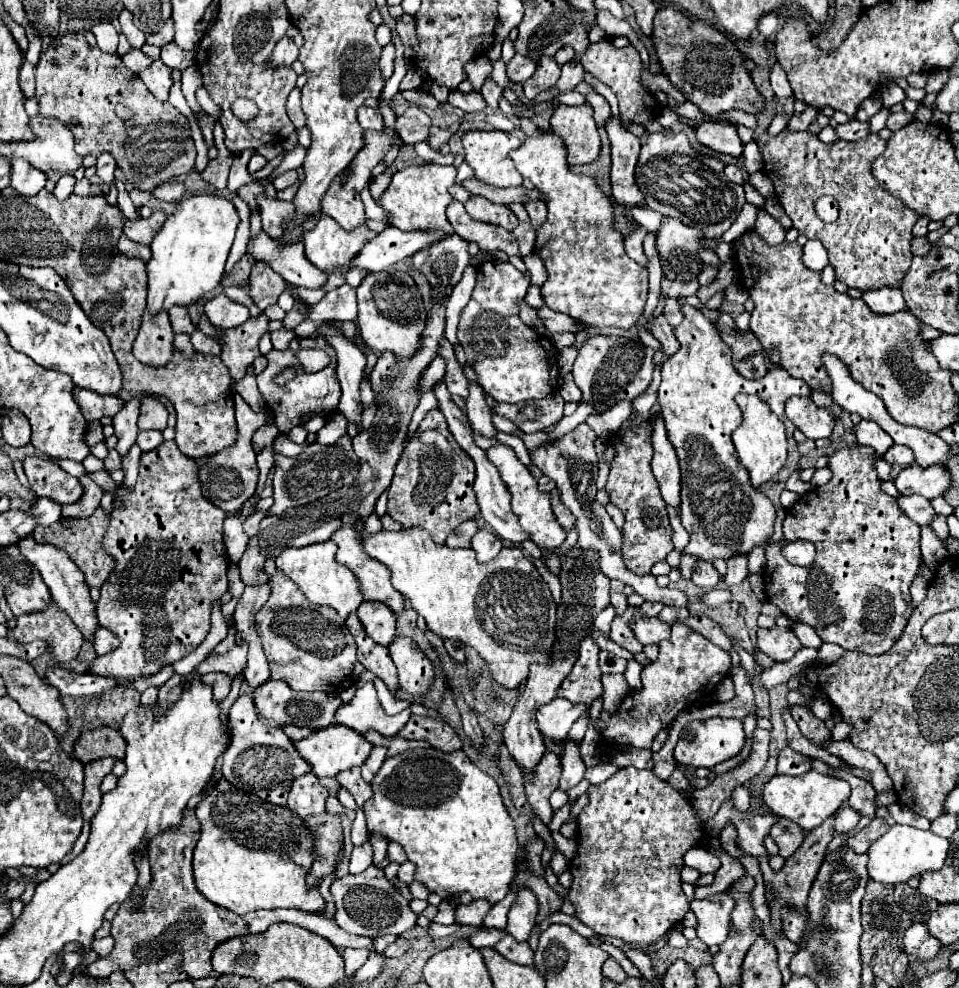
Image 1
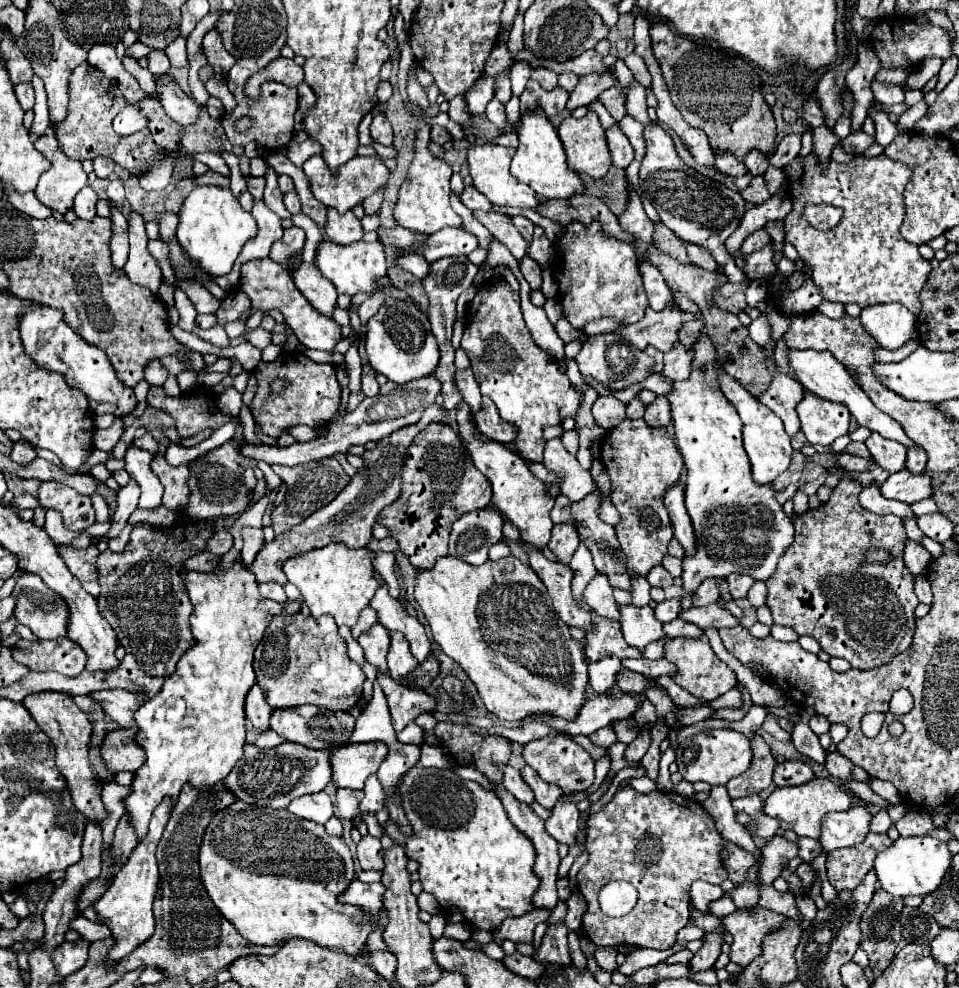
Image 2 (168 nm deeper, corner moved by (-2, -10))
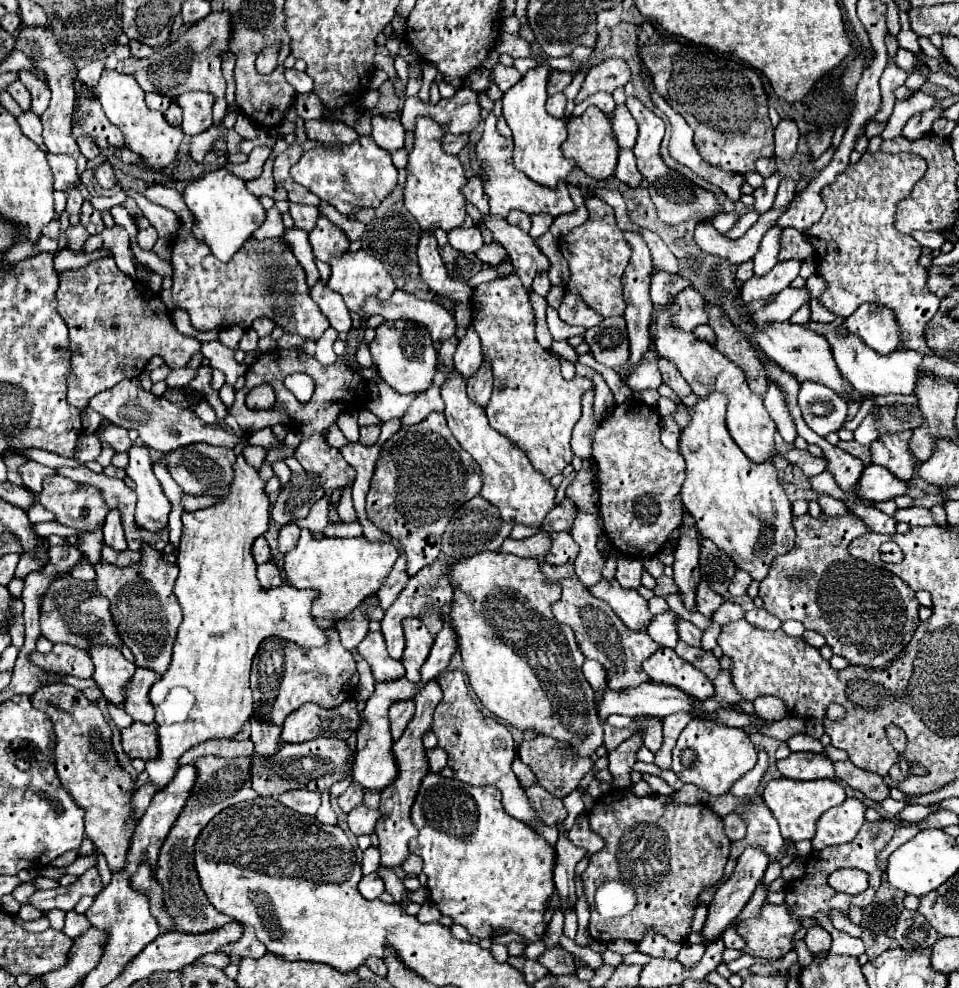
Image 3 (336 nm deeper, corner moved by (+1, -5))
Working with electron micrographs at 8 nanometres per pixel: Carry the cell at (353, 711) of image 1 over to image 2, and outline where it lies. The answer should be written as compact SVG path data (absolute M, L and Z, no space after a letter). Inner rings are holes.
M409 723L401 733L397 733L397 741L421 745L423 743L423 729L419 725L415 725L415 723Z

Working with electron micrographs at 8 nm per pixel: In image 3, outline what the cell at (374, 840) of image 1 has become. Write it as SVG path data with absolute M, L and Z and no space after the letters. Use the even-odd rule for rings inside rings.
M352 782L348 786L348 790L338 798L338 806L348 814L352 808L356 808L358 804L362 804L362 792L364 792L364 788L360 784Z

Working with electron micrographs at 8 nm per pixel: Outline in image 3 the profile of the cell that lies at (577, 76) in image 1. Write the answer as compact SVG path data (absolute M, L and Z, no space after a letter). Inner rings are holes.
M608 58L588 70L584 86L574 102L580 104L584 98L588 98L590 94L596 94L596 92L614 92L616 88L624 86L626 82L630 82L628 64L622 58Z

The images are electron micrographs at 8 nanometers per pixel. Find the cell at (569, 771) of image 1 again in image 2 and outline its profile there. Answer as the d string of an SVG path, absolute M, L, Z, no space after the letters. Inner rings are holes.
M565 793L553 807L551 817L545 821L547 833L557 843L565 843L565 845L575 843L575 833L579 827L579 809L573 801L573 795L575 793Z

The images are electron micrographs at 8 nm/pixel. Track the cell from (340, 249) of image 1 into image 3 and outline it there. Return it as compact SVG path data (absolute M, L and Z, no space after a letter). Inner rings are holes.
M364 250L346 252L342 258L332 258L330 268L332 268L332 276L330 276L330 280L328 280L328 286L330 286L334 292L338 292L338 294L346 300L348 308L350 308L352 312L356 312L356 314L362 312L362 304L364 304L364 300L366 300L368 296L376 296L380 302L384 302L384 300L388 300L388 298L394 294L394 290L396 290L396 284L392 282L392 276L386 272L386 268L382 266L382 262L376 260L374 256L366 254Z

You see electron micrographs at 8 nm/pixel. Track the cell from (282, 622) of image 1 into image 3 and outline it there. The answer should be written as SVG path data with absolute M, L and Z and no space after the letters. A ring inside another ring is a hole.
M330 632L330 642L320 648L302 648L282 638L268 638L262 642L252 662L252 692L254 692L253 714L282 726L286 716L306 702L314 702L322 708L336 708L344 700L354 698L358 672L352 652L340 644L338 632Z

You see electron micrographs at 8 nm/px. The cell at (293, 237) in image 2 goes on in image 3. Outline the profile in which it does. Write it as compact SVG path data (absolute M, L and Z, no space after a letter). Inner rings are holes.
M290 228L290 230L284 232L284 242L288 242L294 256L298 258L298 262L306 270L308 286L312 288L320 280L320 274L318 274L318 268L314 264L314 254L312 254L312 248L310 248L310 242L308 242L308 234L298 230L298 228Z

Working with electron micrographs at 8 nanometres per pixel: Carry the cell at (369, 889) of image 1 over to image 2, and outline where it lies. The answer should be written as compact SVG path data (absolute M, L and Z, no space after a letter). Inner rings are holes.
M353 879L349 889L345 889L345 893L337 897L337 901L365 909L365 913L373 917L373 925L379 925L379 919L381 919L379 913L383 909L383 903L381 903L383 893L385 893L385 885L381 881L379 883L361 883L359 879Z

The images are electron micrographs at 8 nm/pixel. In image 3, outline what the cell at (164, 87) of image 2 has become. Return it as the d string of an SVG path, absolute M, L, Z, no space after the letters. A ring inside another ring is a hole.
M186 92L174 100L184 110L184 120L182 120L184 134L196 136L214 124L212 122L214 96L210 96L208 92Z

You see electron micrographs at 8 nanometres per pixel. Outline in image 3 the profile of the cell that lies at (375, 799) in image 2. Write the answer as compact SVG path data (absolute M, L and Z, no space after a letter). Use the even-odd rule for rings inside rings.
M362 804L362 806L356 806L354 812L348 814L348 826L350 826L350 830L352 830L354 836L372 834L374 832L374 824L376 824L378 818L380 818L380 812L378 810L366 808Z

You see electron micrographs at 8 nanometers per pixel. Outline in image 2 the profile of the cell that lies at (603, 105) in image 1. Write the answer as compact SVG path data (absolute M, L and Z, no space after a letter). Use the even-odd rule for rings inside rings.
M613 125L605 131L605 139L607 139L609 151L611 151L613 165L619 169L627 169L633 159L633 147L631 147L629 139L621 133L621 129L617 125Z

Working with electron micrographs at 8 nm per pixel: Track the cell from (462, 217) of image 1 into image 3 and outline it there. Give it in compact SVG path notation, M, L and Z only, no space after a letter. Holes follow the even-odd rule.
M540 272L536 278L534 278L534 292L536 294L540 294L540 296L546 296L548 292L550 292L550 280L548 280L548 276L546 276L546 272Z

